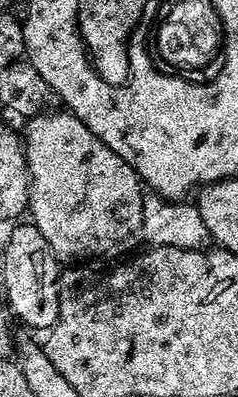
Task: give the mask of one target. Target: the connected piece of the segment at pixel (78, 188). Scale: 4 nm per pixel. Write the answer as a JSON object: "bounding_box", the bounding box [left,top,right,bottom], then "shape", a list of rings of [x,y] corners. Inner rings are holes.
{"bounding_box":[23,112,145,257],"shape":[[[43,112],[32,117],[23,132],[30,174],[28,213],[56,257],[103,256],[129,249],[141,236],[145,197],[142,181],[131,166],[114,154],[87,126],[71,113]]]}

